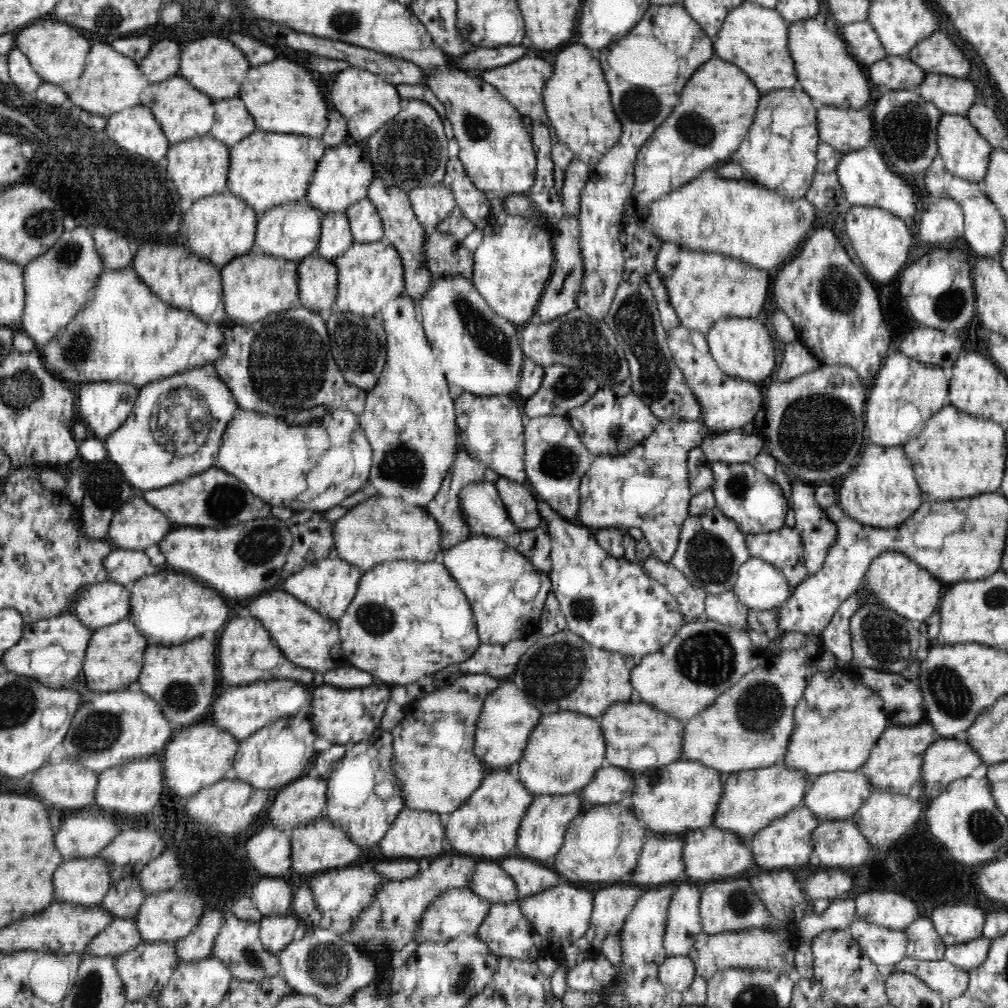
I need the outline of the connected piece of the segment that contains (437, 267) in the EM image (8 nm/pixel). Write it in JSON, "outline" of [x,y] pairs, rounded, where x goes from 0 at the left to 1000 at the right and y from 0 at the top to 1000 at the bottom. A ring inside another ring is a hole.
{"outline":[[[435,227],[422,228],[420,260],[431,275],[458,273],[468,278],[469,251],[450,233],[442,233]]]}

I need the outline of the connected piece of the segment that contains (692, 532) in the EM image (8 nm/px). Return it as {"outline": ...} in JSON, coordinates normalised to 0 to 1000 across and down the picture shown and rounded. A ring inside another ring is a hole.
{"outline":[[[708,503],[698,512],[684,512],[678,518],[671,548],[664,558],[688,581],[698,583],[703,590],[726,586],[732,563],[744,553],[739,531],[733,522],[712,503]]]}

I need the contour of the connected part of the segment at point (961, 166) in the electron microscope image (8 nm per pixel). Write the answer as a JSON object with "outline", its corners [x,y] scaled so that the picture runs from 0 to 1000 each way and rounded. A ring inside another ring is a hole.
{"outline":[[[935,113],[930,127],[930,134],[930,152],[935,157],[938,167],[952,177],[970,183],[975,181],[975,175],[978,173],[985,146],[959,116],[948,113]]]}

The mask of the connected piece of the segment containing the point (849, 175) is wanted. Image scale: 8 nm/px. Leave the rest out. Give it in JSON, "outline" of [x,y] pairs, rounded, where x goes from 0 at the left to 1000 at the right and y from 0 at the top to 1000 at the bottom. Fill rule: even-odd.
{"outline":[[[867,143],[834,152],[829,173],[836,188],[836,202],[871,205],[883,209],[893,217],[902,219],[902,224],[906,226],[911,197],[903,186],[902,176],[885,171]]]}

